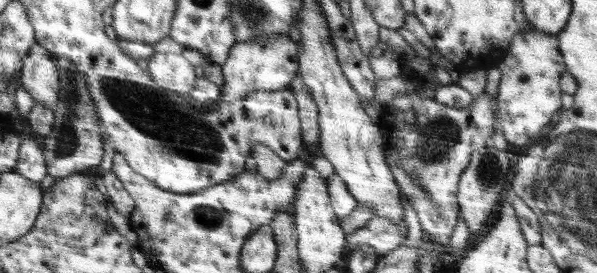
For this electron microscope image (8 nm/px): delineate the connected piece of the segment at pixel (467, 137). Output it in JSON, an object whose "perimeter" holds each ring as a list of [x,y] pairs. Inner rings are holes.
{"perimeter":[[[483,92],[477,99],[473,99],[466,108],[455,109],[443,105],[430,97],[421,97],[419,93],[401,93],[391,99],[391,103],[385,107],[382,120],[379,123],[382,133],[386,138],[387,159],[394,168],[394,178],[400,188],[400,194],[407,197],[414,208],[424,238],[433,241],[445,251],[448,248],[449,238],[457,223],[459,216],[459,203],[457,202],[457,190],[461,173],[470,163],[471,155],[490,143],[490,139],[498,130],[495,115],[493,115],[493,102],[496,98]]]}

